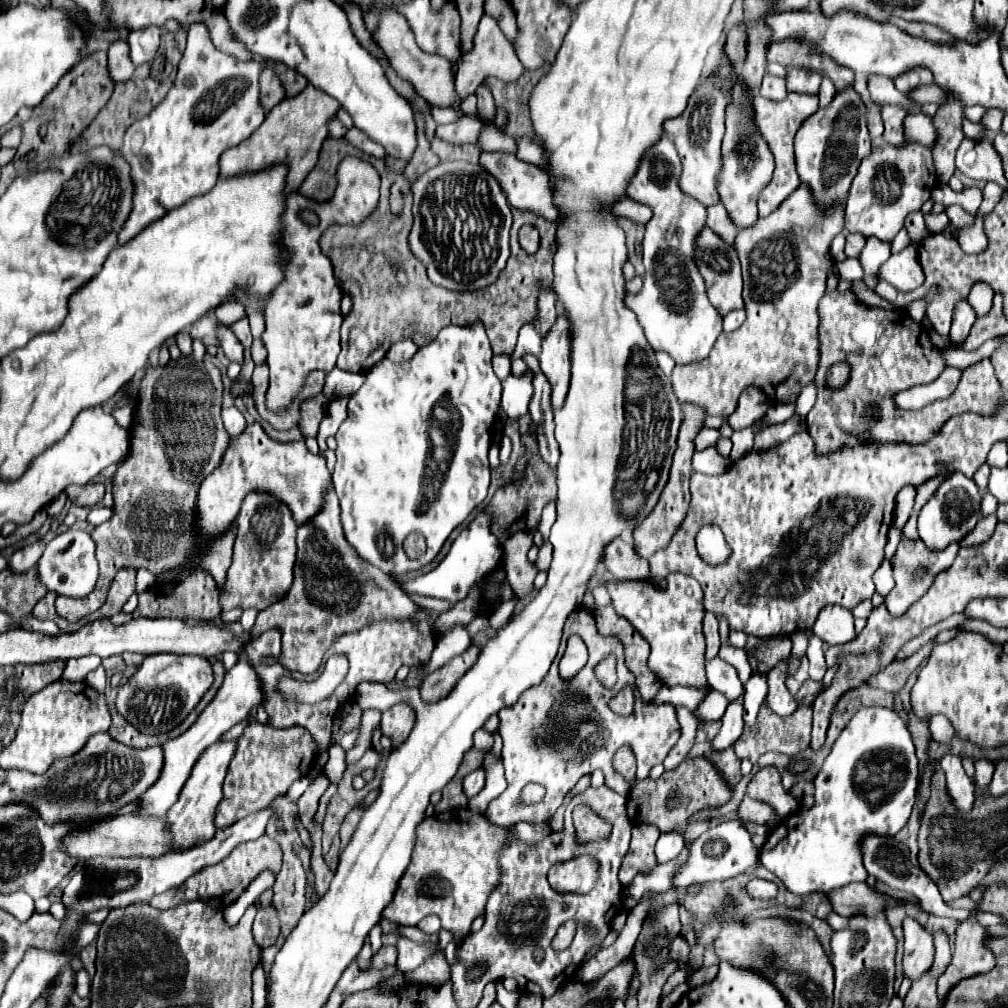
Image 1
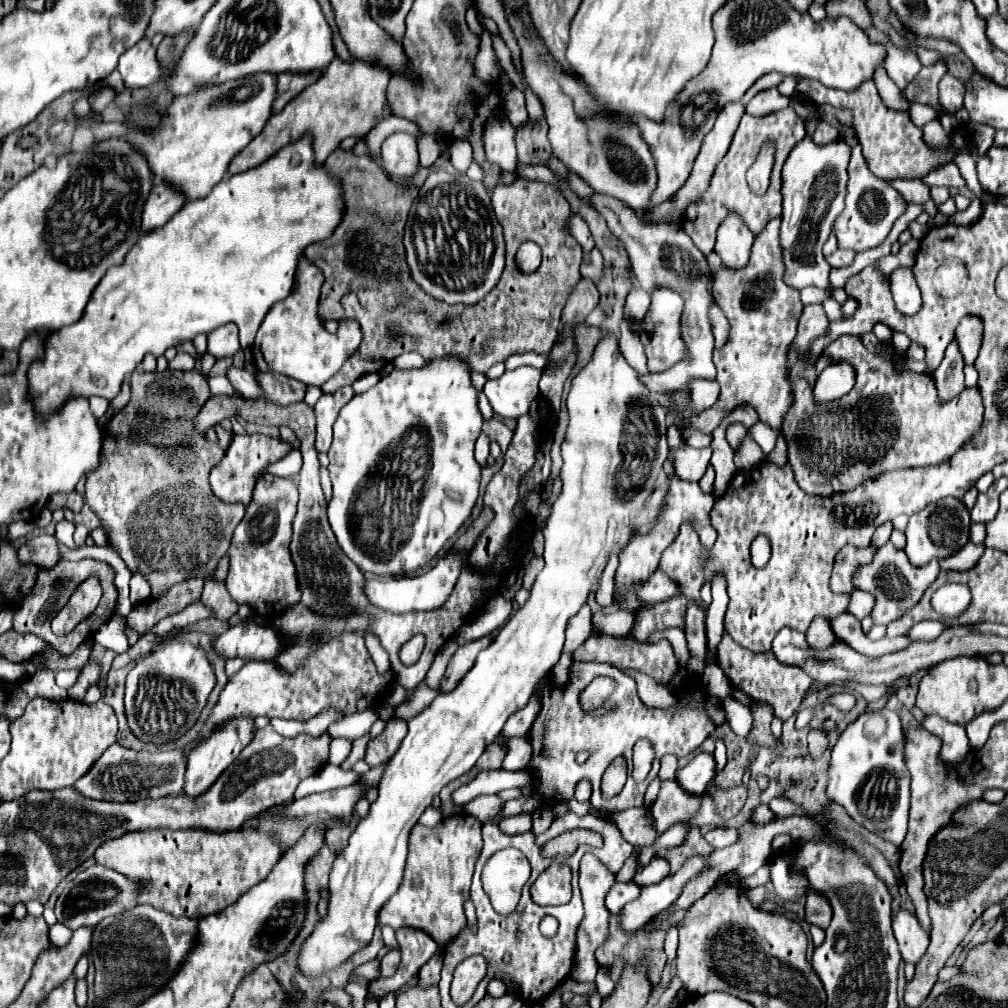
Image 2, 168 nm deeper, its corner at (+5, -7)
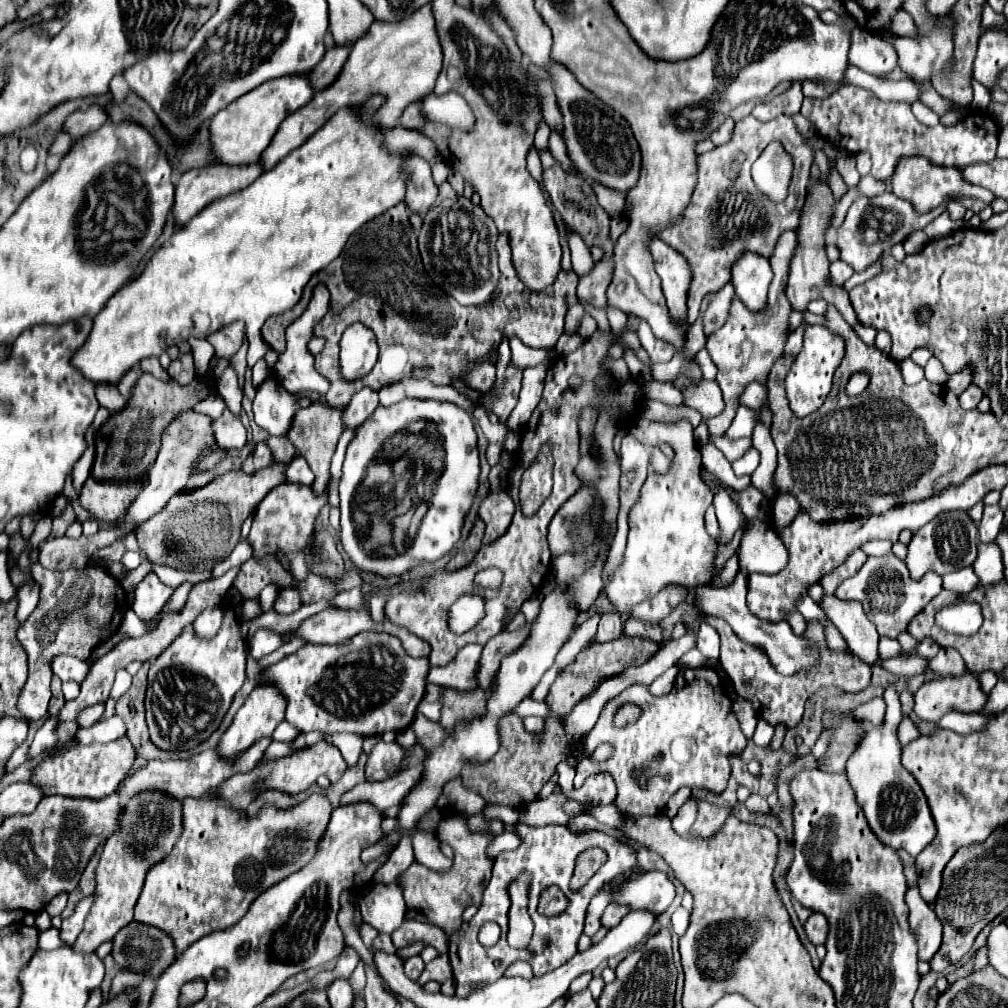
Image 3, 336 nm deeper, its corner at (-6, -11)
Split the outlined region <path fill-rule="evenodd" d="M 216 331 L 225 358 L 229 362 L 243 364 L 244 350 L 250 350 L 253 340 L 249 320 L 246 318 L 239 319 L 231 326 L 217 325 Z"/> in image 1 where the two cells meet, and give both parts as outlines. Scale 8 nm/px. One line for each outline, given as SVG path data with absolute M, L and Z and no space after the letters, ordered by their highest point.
M246 318L239 319L230 326L230 330L233 330L234 338L244 347L244 350L250 350L253 337L251 336L249 320Z
M217 325L216 331L220 340L220 348L222 348L225 358L229 362L243 364L244 347L234 338L234 333L233 330L230 330L230 326Z

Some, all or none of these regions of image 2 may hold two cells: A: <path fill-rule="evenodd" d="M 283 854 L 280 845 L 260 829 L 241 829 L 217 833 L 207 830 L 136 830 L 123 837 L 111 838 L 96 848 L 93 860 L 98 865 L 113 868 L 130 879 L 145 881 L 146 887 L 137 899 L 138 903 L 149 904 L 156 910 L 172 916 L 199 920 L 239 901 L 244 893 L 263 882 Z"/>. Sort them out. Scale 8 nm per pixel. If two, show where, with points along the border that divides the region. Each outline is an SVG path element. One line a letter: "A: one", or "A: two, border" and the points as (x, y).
A: one

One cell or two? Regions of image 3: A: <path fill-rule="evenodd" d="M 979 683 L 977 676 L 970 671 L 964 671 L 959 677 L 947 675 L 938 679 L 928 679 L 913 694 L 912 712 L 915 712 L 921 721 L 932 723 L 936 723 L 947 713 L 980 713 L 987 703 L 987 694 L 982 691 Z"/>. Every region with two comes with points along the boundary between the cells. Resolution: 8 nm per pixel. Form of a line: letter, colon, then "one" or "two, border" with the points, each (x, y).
A: one

